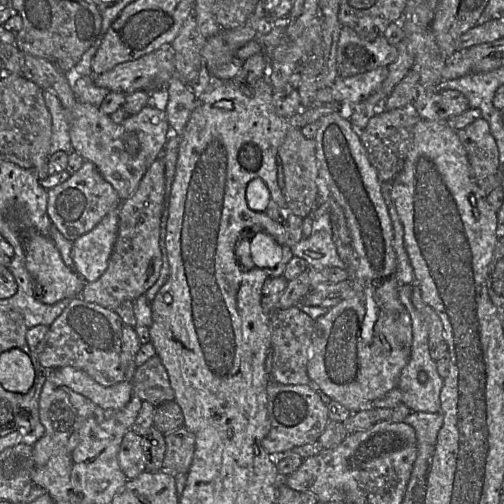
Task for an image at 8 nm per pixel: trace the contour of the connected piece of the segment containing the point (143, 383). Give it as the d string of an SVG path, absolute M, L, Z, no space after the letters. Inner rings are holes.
M154 355L132 374L131 383L142 401L159 406L166 401L174 400L174 391L160 358Z

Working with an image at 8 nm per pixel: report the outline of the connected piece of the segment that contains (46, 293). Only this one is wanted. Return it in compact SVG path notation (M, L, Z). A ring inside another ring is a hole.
M34 228L22 232L22 245L25 252L25 265L31 276L34 297L47 305L53 305L66 298L80 296L86 282L66 266L55 243Z

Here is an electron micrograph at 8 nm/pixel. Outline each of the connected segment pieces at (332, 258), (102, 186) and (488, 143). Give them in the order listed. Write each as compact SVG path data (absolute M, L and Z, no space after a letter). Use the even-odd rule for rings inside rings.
M318 230L313 231L308 237L303 237L298 243L290 247L294 256L303 258L309 267L324 268L324 267L338 267L346 270L346 264L338 255L337 247L332 238L332 230Z
M84 161L78 171L63 183L48 189L47 194L47 214L60 233L71 242L92 230L105 215L122 203L116 190L90 161Z
M479 118L456 132L467 153L471 175L475 180L500 171L498 147L486 120Z

